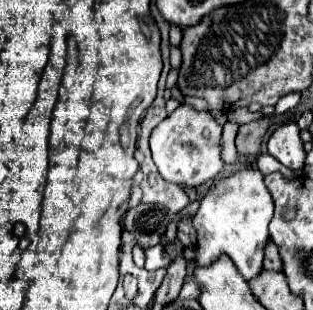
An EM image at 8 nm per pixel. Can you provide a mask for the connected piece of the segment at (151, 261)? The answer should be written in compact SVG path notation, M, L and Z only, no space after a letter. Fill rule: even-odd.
M163 245L145 249L145 269L159 269L159 267L167 267L169 265L169 255L163 249Z

